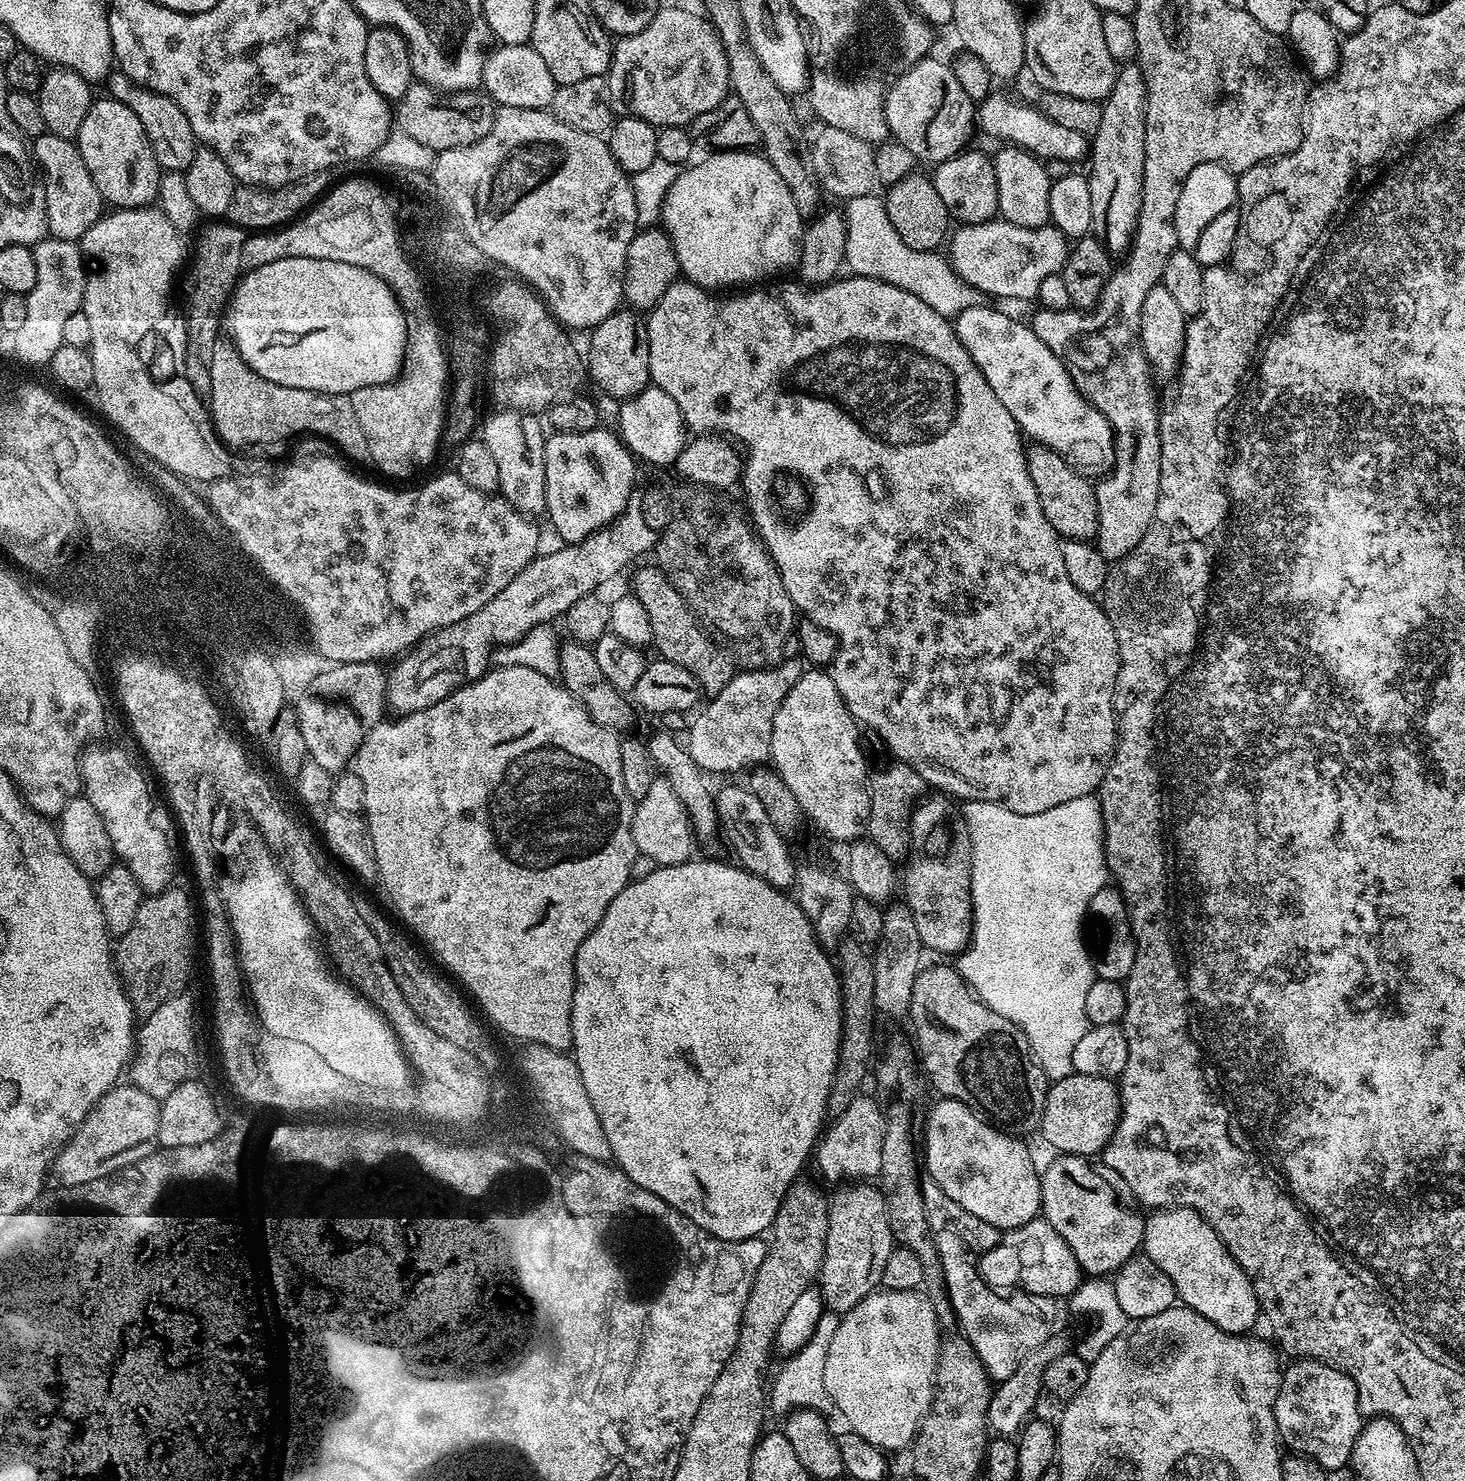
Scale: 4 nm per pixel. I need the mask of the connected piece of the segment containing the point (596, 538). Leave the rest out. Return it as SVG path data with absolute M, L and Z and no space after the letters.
M634 494L611 524L592 532L586 539L561 545L560 549L548 554L538 554L526 567L515 576L514 581L506 585L482 610L474 610L470 618L462 618L462 622L454 622L454 626L446 626L424 637L407 654L395 661L396 666L388 672L388 694L386 704L393 713L407 714L424 710L426 706L434 706L434 702L442 702L455 688L465 681L477 680L490 667L494 646L513 644L523 638L536 625L551 623L554 618L567 615L567 612L578 599L593 595L602 584L614 577L638 556L655 549L658 539L657 529L647 520L643 512L643 499Z

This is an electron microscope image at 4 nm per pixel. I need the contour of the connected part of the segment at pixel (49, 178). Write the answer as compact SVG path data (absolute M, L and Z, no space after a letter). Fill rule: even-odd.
M51 134L37 136L31 141L30 152L35 163L44 167L44 205L42 211L48 220L49 233L58 240L74 240L79 242L98 222L106 205L98 194L98 186L94 186L94 178L90 178L90 170L86 170L86 162L82 162L82 154L75 143L66 138L58 138Z

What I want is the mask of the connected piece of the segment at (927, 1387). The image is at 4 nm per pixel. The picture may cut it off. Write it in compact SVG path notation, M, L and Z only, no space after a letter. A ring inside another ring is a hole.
M877 1290L862 1298L854 1310L843 1313L826 1354L825 1386L835 1411L844 1415L848 1423L845 1425L866 1438L866 1442L884 1449L885 1453L892 1454L898 1448L907 1449L915 1440L924 1415L932 1409L941 1343L942 1329L936 1321L934 1306L920 1290ZM848 1364L856 1364L856 1376L848 1372Z

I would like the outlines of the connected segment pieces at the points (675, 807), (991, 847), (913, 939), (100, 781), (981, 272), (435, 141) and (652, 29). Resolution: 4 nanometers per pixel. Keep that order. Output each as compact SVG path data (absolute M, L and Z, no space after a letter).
M657 778L646 796L635 801L632 809L632 833L634 834L637 853L643 859L645 856L646 859L653 860L651 862L653 865L684 864L697 855L696 843L698 843L698 837L693 831L692 819L688 816L687 810L671 788L670 782L665 778Z
M1095 795L1074 798L1074 802L1062 802L1062 806L1042 810L1042 814L1016 814L994 802L965 800L962 804L962 811L972 843L972 881L970 882L972 938L968 941L967 948L959 953L954 967L989 1010L1002 1014L1002 1018L1010 1018L1010 1022L1014 1022L1018 1027L1024 1024L1021 1032L1024 1033L1025 1039L1029 1036L1052 1036L1052 1044L1064 1044L1064 1048L1044 1048L1044 1052L1040 1052L1040 1056L1044 1056L1044 1064L1048 1064L1048 1068L1072 1068L1071 1055L1074 1054L1074 1048L1090 1027L1088 1016L1082 1009L1076 1008L1076 1000L1072 1000L1072 1012L1060 1012L1060 1000L1048 1000L1048 992L1060 992L1060 984L1080 984L1080 996L1086 996L1086 990L1090 990L1094 979L1093 957L1090 955L1090 948L1086 943L1088 903L1091 902L1094 894L1098 893L1098 890L1102 890L1110 880L1108 863L1104 861L1104 819L1100 813L1099 799Z
M897 902L893 908L884 908L882 922L882 938L874 952L874 998L875 1011L892 1020L900 1020L909 1015L908 1007L914 994L914 982L922 971L920 955L925 955L924 943L918 938L918 926L914 926L914 918L907 904Z
M88 746L83 749L82 755L79 758L80 765L80 775L83 777L83 795L87 796L88 801L92 803L93 806L98 810L98 814L102 814L102 820L106 826L106 832L110 834L110 842L112 843L112 851L118 857L119 863L124 864L133 872L134 878L140 884L140 889L145 892L145 894L151 894L154 892L162 892L165 888L169 887L173 883L172 875L176 872L176 856L172 853L172 844L168 841L168 836L164 833L164 828L162 825L156 821L156 808L152 805L152 792L148 789L148 780L144 777L144 772L123 752L120 748L94 748L98 746Z
M993 218L981 224L960 224L957 229L947 241L946 259L957 276L985 297L1035 301L1042 281L1057 275L1068 260L1069 237L1051 226L1027 228L1014 226L1014 222L1003 218Z
M413 82L395 105L394 124L399 132L410 134L410 138L422 142L422 146L432 149L433 153L445 152L486 138L490 126L494 126L496 109L492 97L480 90L441 92L428 84Z
M663 8L653 15L646 30L621 36L613 43L612 61L606 73L608 101L613 113L617 117L636 116L655 124L657 129L691 125L706 110L714 110L730 92L728 59L712 21L688 8Z

